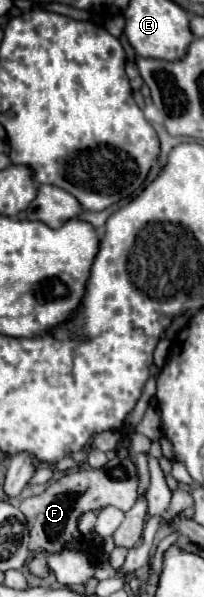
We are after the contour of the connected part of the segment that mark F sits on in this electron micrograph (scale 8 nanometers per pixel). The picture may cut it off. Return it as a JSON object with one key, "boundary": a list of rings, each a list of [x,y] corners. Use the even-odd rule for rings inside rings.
{"boundary":[[[115,458],[101,470],[85,468],[85,470],[71,472],[71,474],[63,476],[61,480],[57,480],[55,484],[51,484],[41,496],[21,500],[19,510],[23,512],[25,520],[31,526],[29,550],[35,554],[35,558],[29,566],[31,572],[35,576],[47,576],[47,562],[43,558],[43,552],[57,554],[57,552],[61,552],[61,546],[67,540],[79,538],[79,532],[77,532],[79,514],[91,512],[91,510],[97,510],[97,508],[109,506],[109,504],[115,504],[117,508],[127,512],[137,502],[137,498],[139,498],[137,466],[131,462],[131,458],[125,458],[125,460]]]}

